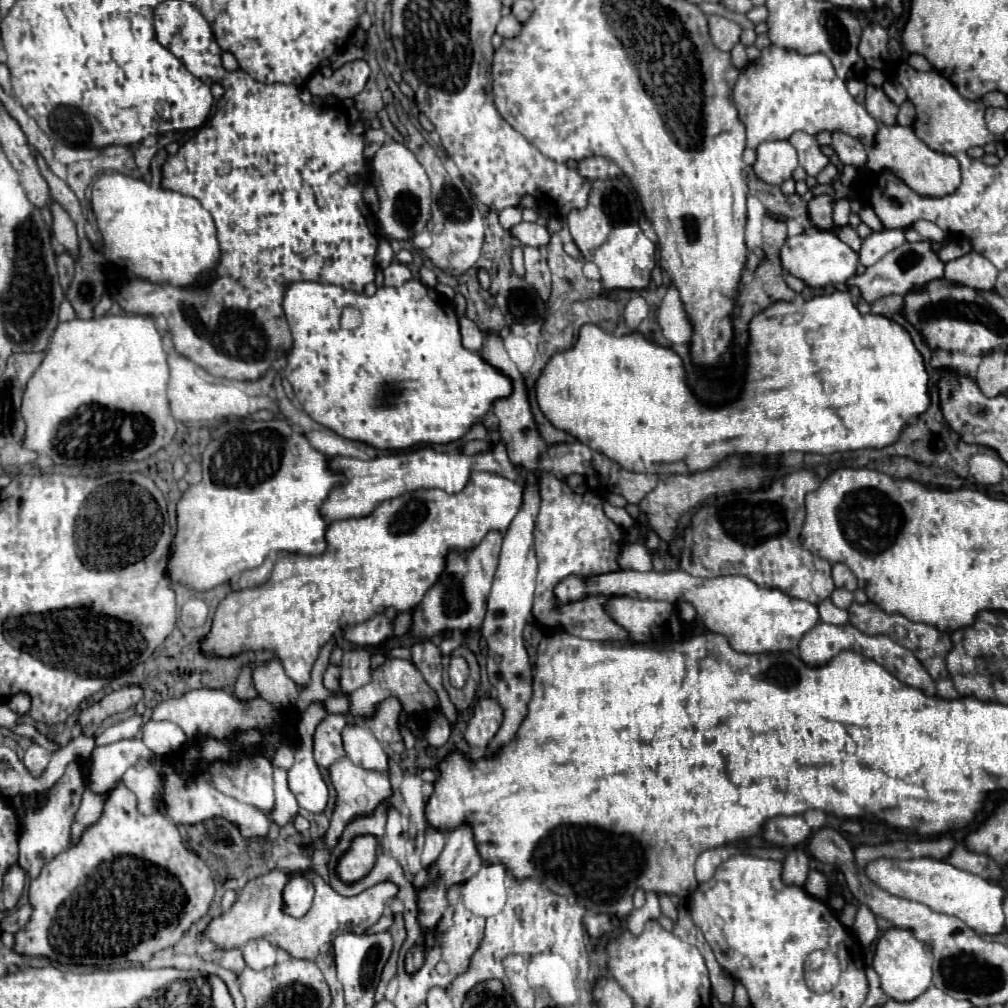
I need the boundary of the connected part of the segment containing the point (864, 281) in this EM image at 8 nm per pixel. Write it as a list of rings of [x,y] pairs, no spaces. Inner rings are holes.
[[[905,242],[903,246],[883,256],[877,264],[869,266],[867,272],[863,272],[861,276],[853,276],[851,284],[855,284],[861,290],[861,298],[867,304],[871,304],[889,294],[907,294],[913,288],[923,288],[927,282],[935,278],[943,278],[943,262],[931,250],[931,242]]]

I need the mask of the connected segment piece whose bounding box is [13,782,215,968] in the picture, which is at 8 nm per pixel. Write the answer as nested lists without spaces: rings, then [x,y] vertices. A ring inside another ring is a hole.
[[[119,782],[115,786],[115,790],[109,794],[109,800],[105,802],[105,812],[103,812],[101,820],[97,824],[93,824],[83,834],[83,838],[81,838],[81,842],[77,846],[69,846],[65,852],[61,852],[59,856],[55,856],[49,864],[43,866],[41,874],[35,880],[31,880],[31,886],[29,886],[29,902],[33,906],[33,914],[31,914],[27,926],[15,934],[15,946],[13,946],[13,950],[17,954],[21,954],[21,956],[43,956],[43,958],[55,960],[59,964],[87,964],[87,966],[99,966],[99,968],[107,968],[111,964],[123,964],[123,962],[139,962],[139,964],[145,964],[161,948],[173,946],[189,930],[189,926],[195,920],[199,920],[201,916],[207,914],[209,904],[213,900],[213,894],[215,894],[215,882],[211,880],[211,870],[207,870],[205,862],[199,860],[193,852],[189,852],[187,848],[183,848],[179,830],[165,816],[165,812],[159,810],[153,816],[141,816],[137,812],[137,800],[135,800],[133,792],[123,782]]]

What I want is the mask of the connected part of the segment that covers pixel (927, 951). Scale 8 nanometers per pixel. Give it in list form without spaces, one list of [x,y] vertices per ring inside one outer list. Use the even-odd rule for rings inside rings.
[[[889,928],[877,942],[873,968],[881,978],[883,992],[899,1002],[909,1002],[921,996],[931,986],[931,946],[917,940],[911,930]]]

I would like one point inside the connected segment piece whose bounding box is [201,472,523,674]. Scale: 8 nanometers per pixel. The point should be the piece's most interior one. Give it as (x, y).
(390, 559)

